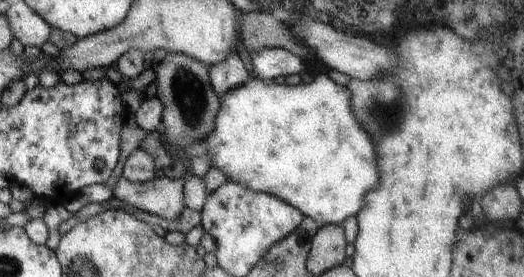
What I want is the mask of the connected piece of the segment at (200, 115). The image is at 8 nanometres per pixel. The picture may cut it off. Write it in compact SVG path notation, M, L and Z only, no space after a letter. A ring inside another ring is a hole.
M168 53L169 56L152 67L155 97L160 100L163 110L160 128L164 131L164 141L178 149L191 143L202 141L214 129L214 115L220 107L217 93L210 83L208 67L182 53Z

